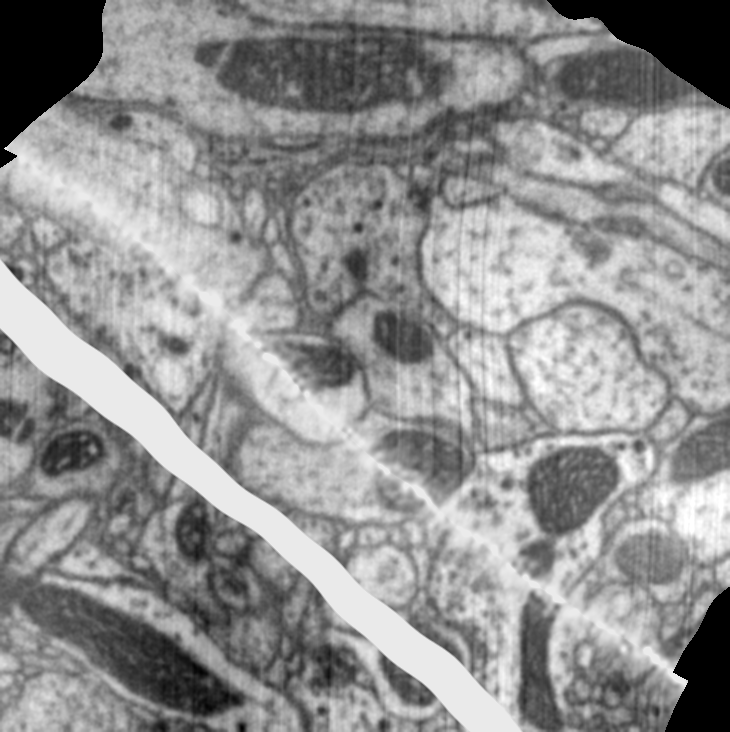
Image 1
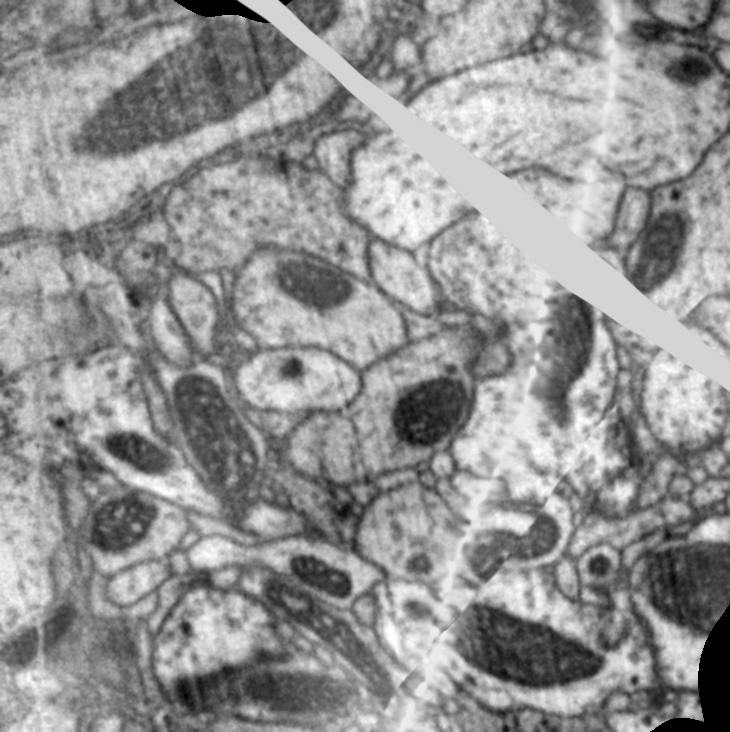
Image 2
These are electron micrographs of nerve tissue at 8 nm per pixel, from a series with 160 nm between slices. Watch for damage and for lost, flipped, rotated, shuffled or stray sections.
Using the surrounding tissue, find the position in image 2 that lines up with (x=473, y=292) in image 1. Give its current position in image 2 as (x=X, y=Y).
(x=378, y=227)

